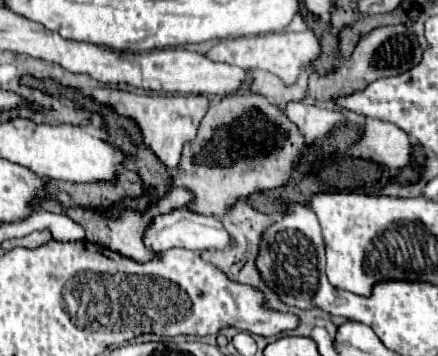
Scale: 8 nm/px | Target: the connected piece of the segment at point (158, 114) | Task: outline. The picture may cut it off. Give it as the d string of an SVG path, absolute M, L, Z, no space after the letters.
M109 87L95 89L89 97L101 105L109 105L117 115L133 119L137 123L137 127L141 129L145 145L163 161L163 165L169 171L175 171L183 145L189 143L191 139L195 139L195 131L199 127L199 121L205 117L207 103L209 103L209 99L205 95L189 95L189 97L157 95L157 97L149 97L149 95L137 95L131 91L117 91L117 89L109 89Z

